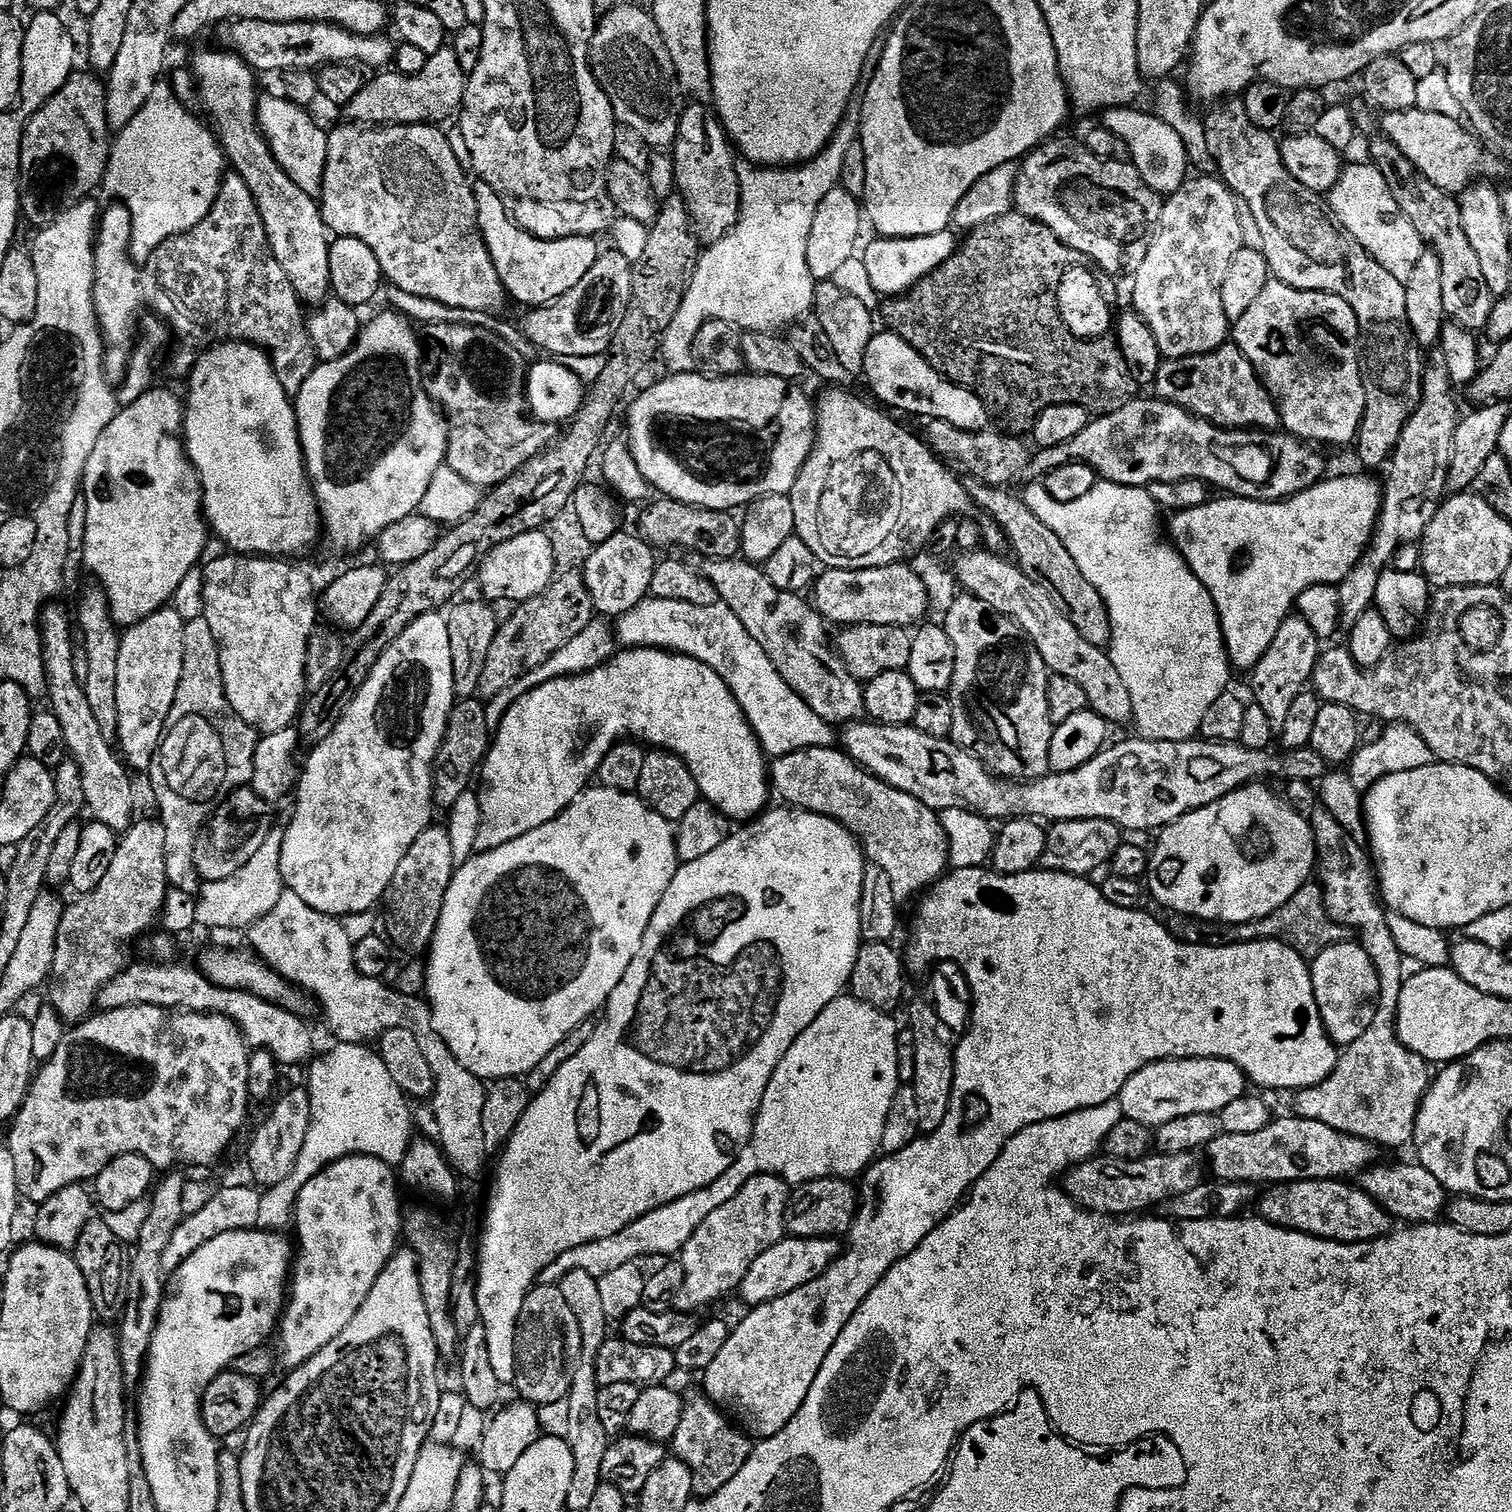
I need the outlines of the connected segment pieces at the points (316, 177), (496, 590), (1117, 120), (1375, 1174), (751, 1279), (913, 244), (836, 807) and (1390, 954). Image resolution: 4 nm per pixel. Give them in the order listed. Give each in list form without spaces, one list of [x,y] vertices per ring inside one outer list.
[[[261,95],[256,101],[256,121],[268,140],[270,150],[290,174],[290,178],[306,194],[317,198],[322,194],[324,175],[326,174],[326,150],[328,149],[328,132],[320,129],[320,124],[311,116],[307,107],[295,104],[293,100],[280,96]]]
[[[541,530],[518,534],[518,538],[510,538],[489,550],[487,556],[479,561],[480,588],[484,591],[485,601],[523,602],[550,587],[558,572],[558,561],[553,537],[546,533]]]
[[[1136,106],[1110,108],[1103,116],[1103,127],[1108,128],[1118,140],[1127,145],[1130,163],[1140,171],[1146,186],[1161,194],[1171,194],[1178,191],[1184,185],[1184,181],[1189,179],[1187,148],[1173,126],[1167,125],[1151,111],[1139,112]]]
[[[1377,1162],[1365,1167],[1359,1173],[1358,1186],[1374,1202],[1381,1204],[1393,1221],[1403,1222],[1405,1225],[1431,1224],[1441,1219],[1446,1208],[1446,1190],[1430,1170],[1426,1170],[1419,1162],[1412,1164],[1383,1164]]]
[[[788,1236],[770,1246],[770,1250],[758,1254],[758,1258],[754,1258],[750,1270],[746,1270],[746,1274],[740,1280],[738,1296],[741,1296],[748,1306],[769,1304],[774,1298],[782,1298],[806,1286],[811,1280],[817,1280],[838,1259],[841,1251],[841,1241],[830,1236]]]
[[[945,230],[926,234],[925,236],[901,236],[899,238],[875,238],[868,244],[868,249],[863,249],[862,257],[865,262],[866,271],[870,274],[874,290],[884,298],[895,298],[901,292],[908,289],[924,276],[932,273],[946,258],[955,254],[958,240],[951,236],[951,231]]]
[[[839,747],[803,748],[785,756],[775,757],[770,764],[770,788],[775,795],[777,792],[784,799],[781,801],[785,805],[834,818],[839,824],[846,826],[846,830],[850,830],[850,834],[860,841],[865,857],[871,863],[882,866],[882,870],[886,870],[897,905],[904,906],[907,900],[915,901],[949,871],[948,839],[938,813],[930,806],[918,802],[918,798],[870,774],[861,764],[855,764],[848,757],[848,753]]]
[[[1318,806],[1310,814],[1312,821],[1312,833],[1316,839],[1316,858],[1318,861],[1318,883],[1324,891],[1324,905],[1328,916],[1337,924],[1344,925],[1345,929],[1357,932],[1358,943],[1370,954],[1370,962],[1374,962],[1374,970],[1378,974],[1378,986],[1380,996],[1376,999],[1376,1013],[1374,1022],[1366,1029],[1366,1034],[1358,1038],[1358,1042],[1347,1045],[1339,1053],[1333,1070],[1320,1084],[1314,1084],[1309,1088],[1299,1089],[1295,1093],[1295,1115],[1302,1118],[1310,1118],[1314,1122],[1326,1122],[1326,1126],[1334,1126],[1334,1130],[1345,1132],[1351,1136],[1358,1136],[1363,1140],[1370,1140],[1377,1146],[1385,1144],[1388,1148],[1400,1148],[1403,1144],[1411,1145],[1416,1135],[1416,1119],[1420,1104],[1428,1092],[1430,1072],[1428,1076],[1429,1061],[1424,1060],[1418,1054],[1414,1054],[1398,1038],[1396,1033],[1396,1011],[1400,995],[1404,989],[1406,979],[1406,961],[1398,946],[1394,943],[1394,937],[1390,934],[1388,925],[1388,912],[1385,905],[1378,897],[1374,887],[1374,864],[1369,853],[1355,840],[1353,833],[1334,818],[1323,806]]]

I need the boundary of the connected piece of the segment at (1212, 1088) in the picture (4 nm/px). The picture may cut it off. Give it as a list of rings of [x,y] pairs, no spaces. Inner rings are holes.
[[[1155,1060],[1131,1076],[1126,1086],[1122,1086],[1118,1099],[1125,1120],[1142,1122],[1155,1130],[1186,1114],[1219,1114],[1226,1106],[1230,1106],[1230,1102],[1234,1102],[1234,1098],[1245,1095],[1244,1084],[1246,1085],[1244,1072],[1229,1060]]]

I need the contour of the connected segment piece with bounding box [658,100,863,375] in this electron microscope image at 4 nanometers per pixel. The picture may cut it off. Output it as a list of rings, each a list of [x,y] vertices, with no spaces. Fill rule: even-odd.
[[[852,101],[844,114],[839,126],[836,128],[835,134],[832,136],[831,142],[816,156],[814,160],[802,162],[793,166],[757,166],[751,162],[744,162],[739,165],[740,170],[740,217],[738,222],[723,236],[722,239],[713,241],[708,247],[703,249],[700,255],[698,266],[695,268],[694,278],[691,279],[690,286],[683,295],[682,304],[678,308],[673,321],[666,328],[666,334],[660,343],[659,357],[660,362],[668,368],[666,369],[671,375],[678,373],[686,373],[695,371],[696,358],[693,350],[694,338],[697,337],[698,330],[706,323],[707,320],[725,320],[731,324],[735,324],[737,328],[744,332],[776,332],[777,330],[787,329],[789,326],[797,323],[801,318],[813,311],[816,303],[816,286],[818,281],[810,274],[810,266],[806,266],[806,242],[810,242],[810,229],[814,226],[814,214],[818,214],[818,206],[826,198],[826,194],[830,194],[830,190],[839,187],[842,165],[845,155],[854,142],[859,139],[859,130],[861,122],[861,114],[863,105],[859,101]]]

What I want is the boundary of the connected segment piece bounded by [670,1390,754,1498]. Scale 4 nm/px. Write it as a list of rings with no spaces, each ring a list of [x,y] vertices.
[[[688,1391],[683,1398],[684,1409],[678,1430],[674,1430],[670,1441],[670,1452],[690,1470],[693,1493],[700,1498],[713,1496],[722,1486],[726,1486],[726,1482],[730,1482],[730,1478],[734,1478],[734,1474],[738,1474],[738,1470],[742,1470],[742,1466],[750,1458],[754,1444],[735,1423],[732,1425],[727,1420],[729,1417],[703,1391]]]

